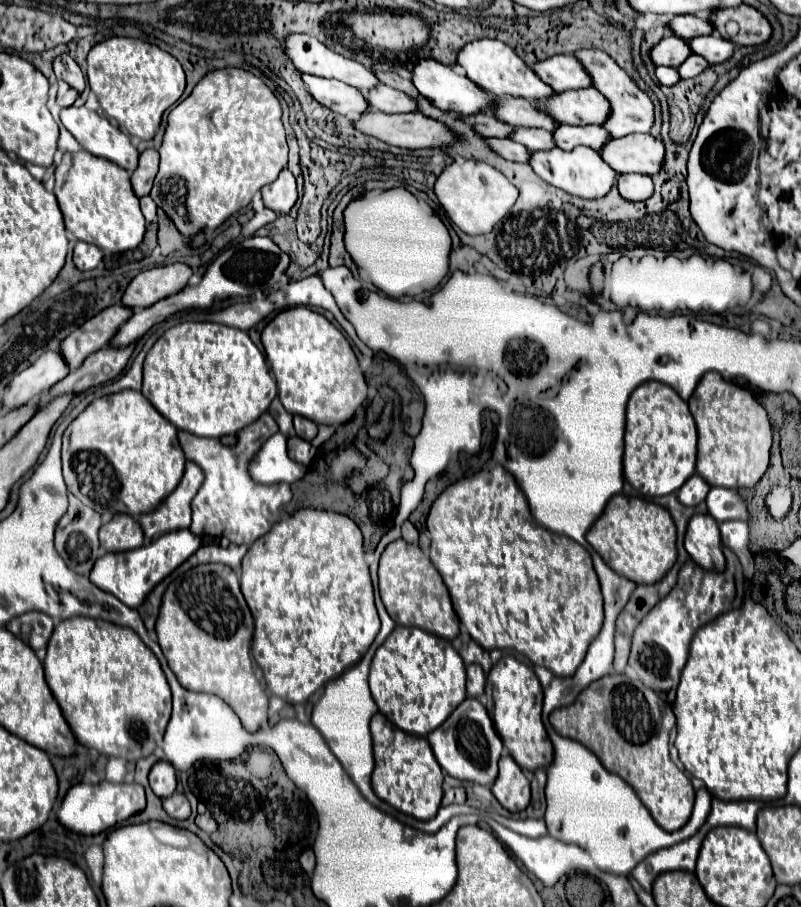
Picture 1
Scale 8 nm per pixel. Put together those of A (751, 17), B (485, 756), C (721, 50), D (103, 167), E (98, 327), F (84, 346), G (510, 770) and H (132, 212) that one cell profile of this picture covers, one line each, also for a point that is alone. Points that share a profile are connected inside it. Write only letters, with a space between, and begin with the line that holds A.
A
B
C
D H
E F
G

